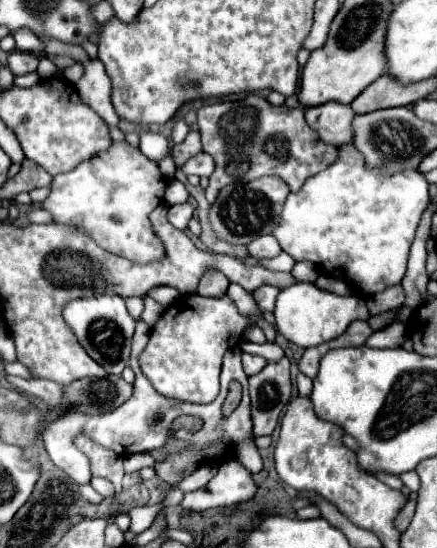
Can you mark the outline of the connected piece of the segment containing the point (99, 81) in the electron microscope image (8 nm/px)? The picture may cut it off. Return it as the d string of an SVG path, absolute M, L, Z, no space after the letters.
M88 61L84 65L84 77L76 83L80 99L94 111L112 111L112 83L100 61Z

